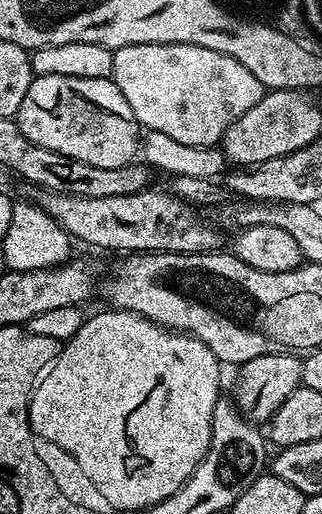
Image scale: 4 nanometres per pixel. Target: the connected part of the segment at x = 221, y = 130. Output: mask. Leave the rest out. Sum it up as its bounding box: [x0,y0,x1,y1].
[111,42,266,146]

